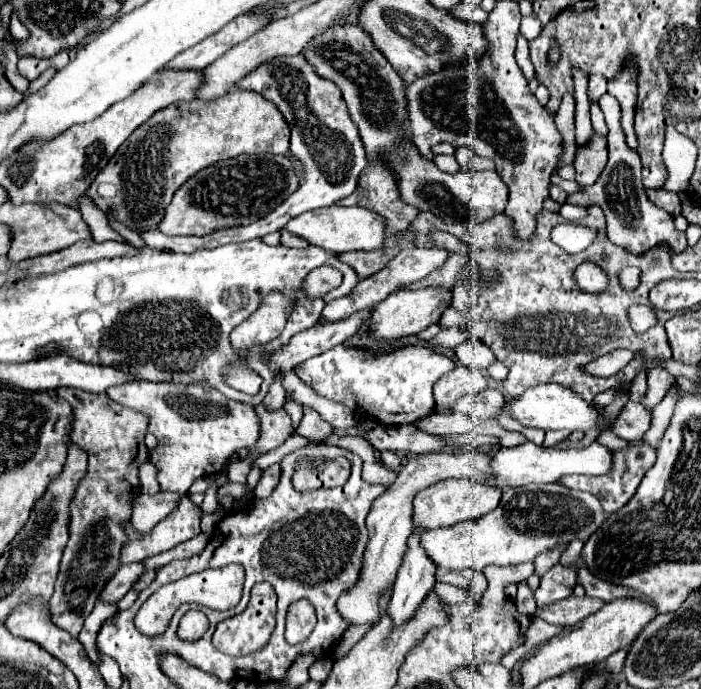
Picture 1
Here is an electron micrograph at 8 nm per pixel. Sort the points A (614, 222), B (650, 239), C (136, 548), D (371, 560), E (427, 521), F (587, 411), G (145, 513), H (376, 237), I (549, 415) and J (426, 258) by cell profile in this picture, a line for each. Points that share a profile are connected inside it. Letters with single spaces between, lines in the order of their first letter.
A B
C
D
E
F I
G
H
J

